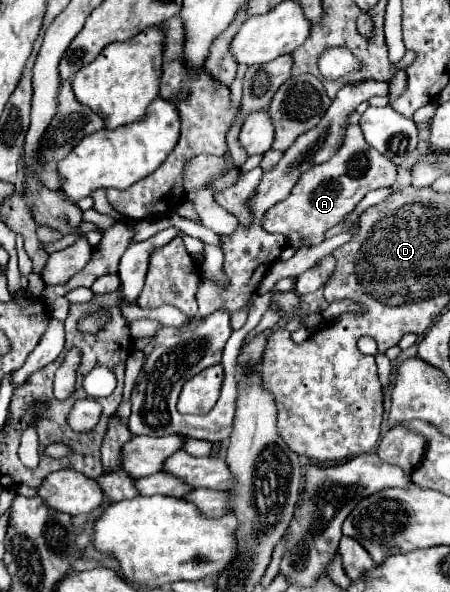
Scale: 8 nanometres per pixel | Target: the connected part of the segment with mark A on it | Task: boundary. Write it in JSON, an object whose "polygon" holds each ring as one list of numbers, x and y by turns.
{"polygon":[[348,125,344,143,336,151,336,155,330,161,314,165,310,171,306,171,294,185,292,193,266,211,262,227,268,233,284,235,288,247,294,249,318,245,324,241,324,233,340,223,350,211,354,211,354,207,364,199,368,191,392,187,394,181,396,165,392,165,390,159,386,159,366,143,360,125]]}

